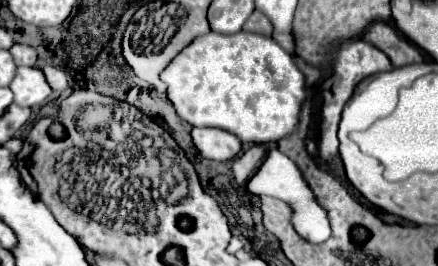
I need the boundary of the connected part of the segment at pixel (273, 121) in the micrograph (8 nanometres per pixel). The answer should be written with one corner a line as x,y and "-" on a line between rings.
244,30
230,36
218,32
198,36
172,60
172,64
168,64
160,78
166,82
166,94
182,120
192,126
214,126
228,130
244,144
270,144
292,136
292,132
298,128
304,102
314,96
314,90
308,88
304,74
296,66
292,54
288,54
270,36

